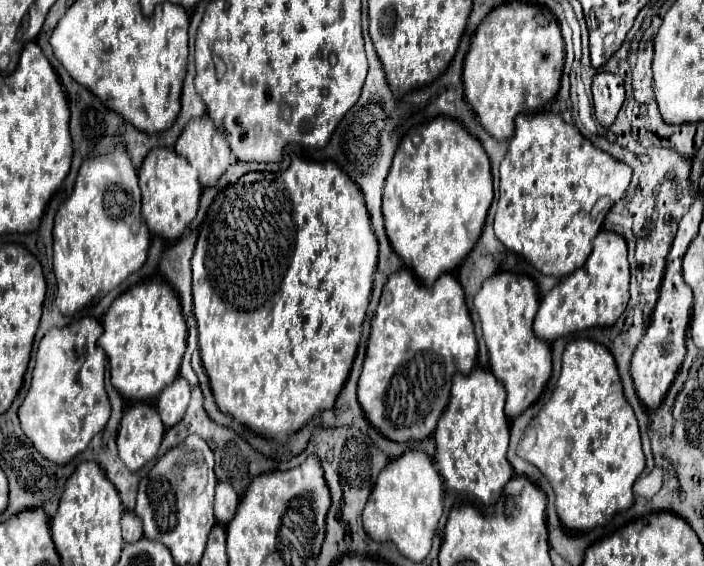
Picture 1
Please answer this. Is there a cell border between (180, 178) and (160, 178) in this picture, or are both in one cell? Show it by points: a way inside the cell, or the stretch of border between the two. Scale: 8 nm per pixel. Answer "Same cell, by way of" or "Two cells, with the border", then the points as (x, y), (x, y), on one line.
Same cell, by way of (170, 176)

